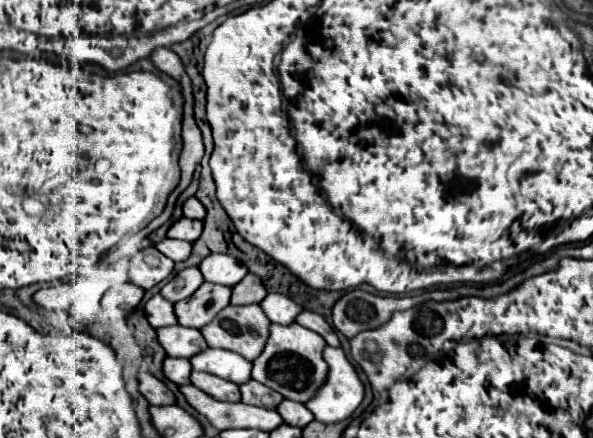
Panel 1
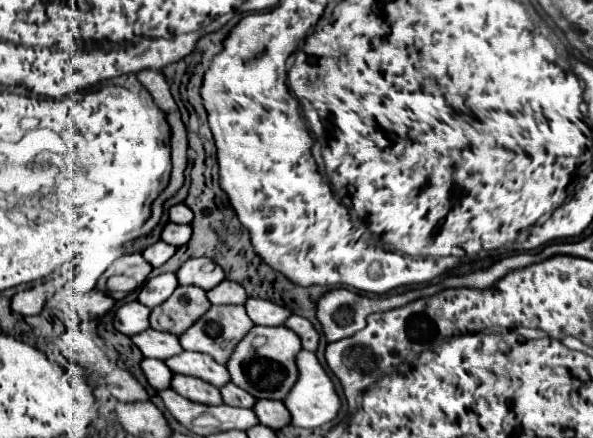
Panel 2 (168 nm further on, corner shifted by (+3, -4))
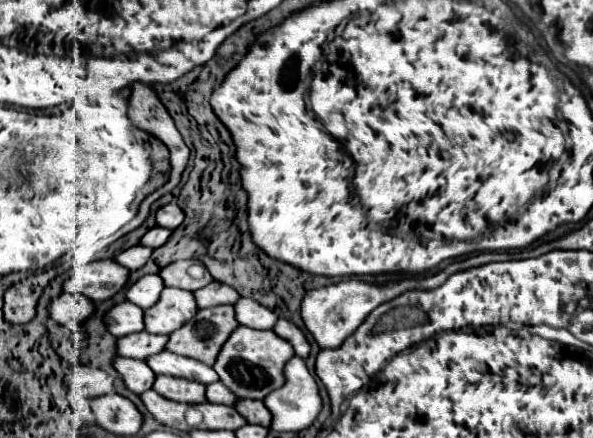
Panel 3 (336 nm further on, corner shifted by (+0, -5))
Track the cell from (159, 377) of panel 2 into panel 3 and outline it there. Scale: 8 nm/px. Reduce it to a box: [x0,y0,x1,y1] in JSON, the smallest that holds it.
[114,357,156,393]

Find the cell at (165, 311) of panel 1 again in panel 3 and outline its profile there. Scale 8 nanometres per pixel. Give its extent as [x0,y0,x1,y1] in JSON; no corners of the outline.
[104,301,144,337]

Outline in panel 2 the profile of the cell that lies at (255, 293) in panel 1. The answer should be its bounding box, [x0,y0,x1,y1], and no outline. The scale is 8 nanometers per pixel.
[207,280,247,304]

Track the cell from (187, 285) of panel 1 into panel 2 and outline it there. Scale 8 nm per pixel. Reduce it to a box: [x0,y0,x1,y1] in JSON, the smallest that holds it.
[137,272,179,308]

